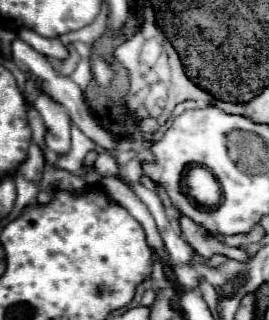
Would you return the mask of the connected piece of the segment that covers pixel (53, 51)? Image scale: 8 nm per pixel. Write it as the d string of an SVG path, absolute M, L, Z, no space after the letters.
M21 29L19 31L19 39L23 39L25 43L29 43L35 51L43 53L45 57L53 57L53 59L67 59L67 47L59 41L59 39L45 39L41 35L37 35L35 31L29 29Z

